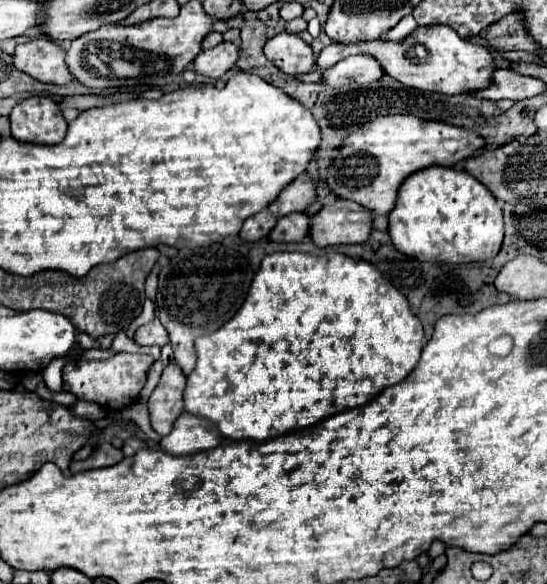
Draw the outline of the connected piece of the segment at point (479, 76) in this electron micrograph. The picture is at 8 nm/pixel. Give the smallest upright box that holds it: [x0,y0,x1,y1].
[317,24,497,96]

